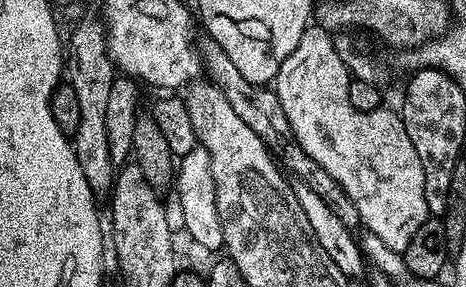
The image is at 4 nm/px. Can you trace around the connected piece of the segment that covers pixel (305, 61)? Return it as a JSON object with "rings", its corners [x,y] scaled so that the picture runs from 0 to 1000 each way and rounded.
{"rings":[[[665,91],[650,132],[642,132],[642,160],[633,160],[633,174],[616,188],[607,230],[599,230],[590,317],[642,509],[736,648],[745,690],[762,704],[762,732],[770,732],[770,760],[790,808],[839,857],[839,871],[867,885],[891,801],[923,763],[916,686],[908,676],[908,575],[899,568],[899,537],[891,537],[882,481],[873,481],[858,401],[850,387],[833,390],[826,369],[794,390],[762,383],[749,338],[751,289],[751,251],[738,226],[738,192],[721,181],[717,129],[687,91]]]}

